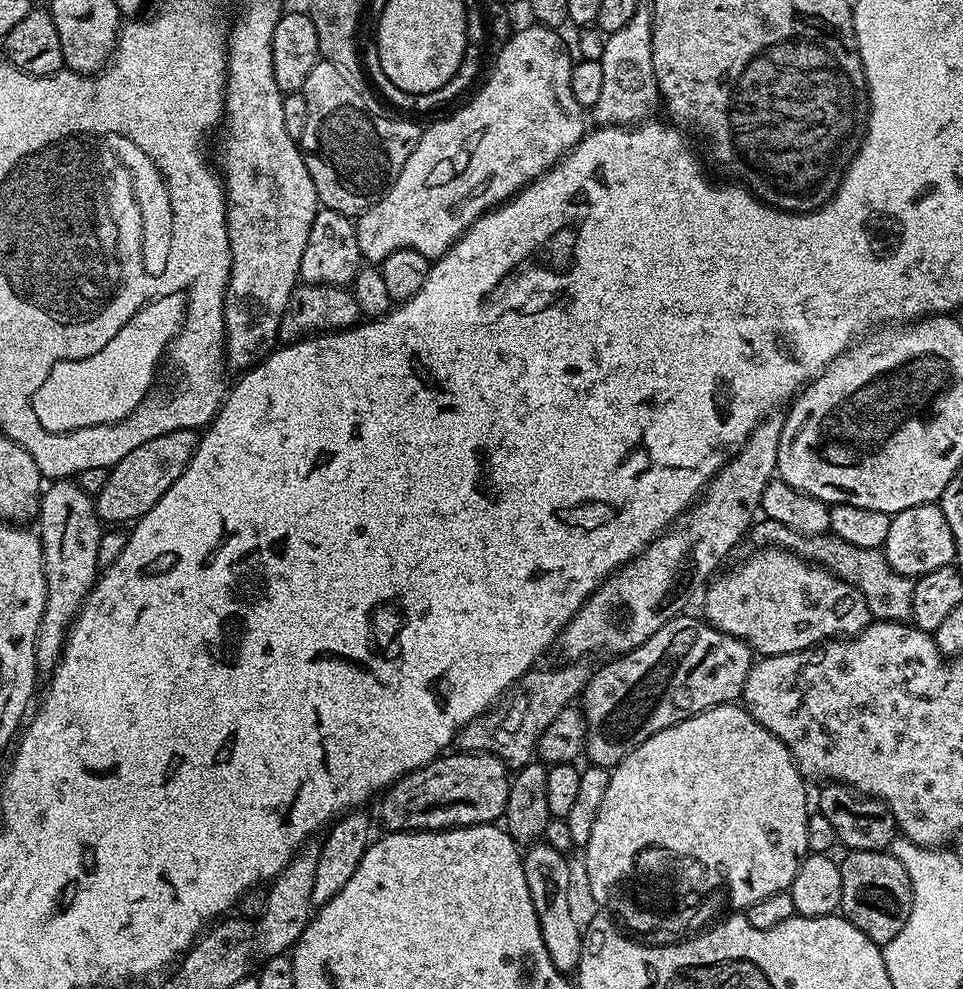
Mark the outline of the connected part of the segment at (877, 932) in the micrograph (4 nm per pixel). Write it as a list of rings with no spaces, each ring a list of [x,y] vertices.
[[[849,851],[845,860],[839,861],[842,874],[842,898],[839,911],[862,934],[866,934],[878,945],[886,945],[910,918],[912,909],[912,887],[906,866],[892,856],[891,851]]]

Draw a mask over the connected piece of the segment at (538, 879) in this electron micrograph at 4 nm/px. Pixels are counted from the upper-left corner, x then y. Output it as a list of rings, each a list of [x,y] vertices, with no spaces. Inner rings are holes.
[[[533,842],[523,849],[524,861],[522,870],[526,874],[526,886],[530,886],[530,898],[534,902],[534,910],[538,914],[538,922],[542,930],[542,942],[546,942],[549,947],[550,962],[562,973],[575,973],[582,958],[582,924],[576,921],[576,916],[572,913],[572,868],[568,865],[568,856],[560,852],[547,842]]]

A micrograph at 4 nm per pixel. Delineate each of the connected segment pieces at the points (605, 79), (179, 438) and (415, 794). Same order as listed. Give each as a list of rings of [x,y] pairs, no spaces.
[[[642,2],[626,26],[622,26],[622,29],[609,33],[605,37],[604,52],[599,60],[602,66],[601,96],[598,97],[595,106],[590,110],[591,119],[593,116],[595,125],[601,127],[635,126],[647,121],[651,117],[649,115],[655,110],[656,104],[659,105],[657,79],[654,78],[652,24],[652,5],[648,2]]]
[[[183,428],[170,431],[158,438],[136,446],[134,450],[109,469],[106,486],[95,497],[96,515],[103,523],[134,522],[156,505],[162,494],[181,477],[181,472],[192,460],[199,447],[199,435],[195,429]]]
[[[456,750],[453,756],[448,755],[449,754],[441,754],[437,756],[435,760],[429,762],[424,768],[419,768],[417,772],[409,772],[408,775],[396,781],[391,788],[387,789],[387,791],[379,797],[380,820],[385,824],[385,829],[387,829],[388,832],[438,832],[449,828],[465,828],[471,824],[491,824],[499,821],[501,817],[503,817],[504,811],[506,810],[506,798],[510,794],[510,769],[508,765],[489,752],[465,752],[463,750]]]

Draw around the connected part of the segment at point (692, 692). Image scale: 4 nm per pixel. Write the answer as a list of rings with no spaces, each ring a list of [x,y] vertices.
[[[681,614],[675,616],[662,630],[658,630],[642,646],[617,655],[609,664],[593,671],[588,677],[588,684],[582,693],[582,707],[588,742],[586,756],[592,764],[609,770],[616,767],[636,749],[637,744],[646,742],[658,730],[666,730],[678,722],[706,711],[717,708],[719,704],[731,704],[744,695],[744,683],[754,663],[754,653],[746,642],[718,630],[703,618]]]

